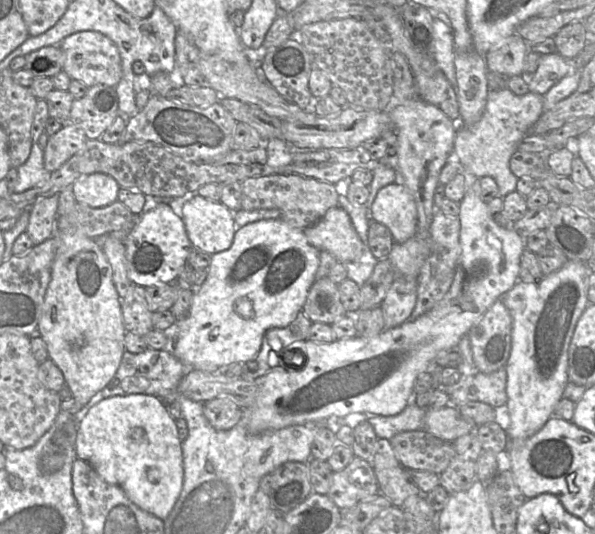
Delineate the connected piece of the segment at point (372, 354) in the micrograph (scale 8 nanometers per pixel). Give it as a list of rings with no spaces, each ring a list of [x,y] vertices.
[[[464,170],[465,177],[465,194],[463,199],[459,202],[459,221],[460,221],[460,236],[459,244],[461,248],[460,256],[457,260],[455,275],[450,289],[446,295],[429,311],[414,321],[405,321],[399,326],[393,328],[385,328],[381,332],[372,336],[356,336],[351,338],[336,339],[330,343],[316,343],[309,340],[296,341],[285,347],[284,352],[291,350],[300,351],[305,357],[305,363],[300,368],[292,368],[292,366],[283,364],[271,367],[270,371],[263,377],[254,380],[258,386],[255,402],[248,409],[243,409],[244,414],[242,423],[248,433],[252,435],[260,434],[269,430],[278,430],[291,425],[305,425],[315,424],[316,422],[324,422],[329,418],[345,418],[352,413],[371,413],[378,416],[392,416],[397,415],[404,410],[408,404],[414,404],[416,394],[413,390],[414,381],[420,373],[427,372],[430,363],[434,360],[440,351],[453,350],[457,348],[461,338],[468,334],[469,330],[479,321],[483,314],[490,308],[490,306],[498,299],[500,299],[507,291],[509,291],[519,280],[520,256],[524,250],[524,239],[513,229],[507,230],[498,226],[491,217],[488,204],[481,199],[481,186],[479,178],[467,173]]]

